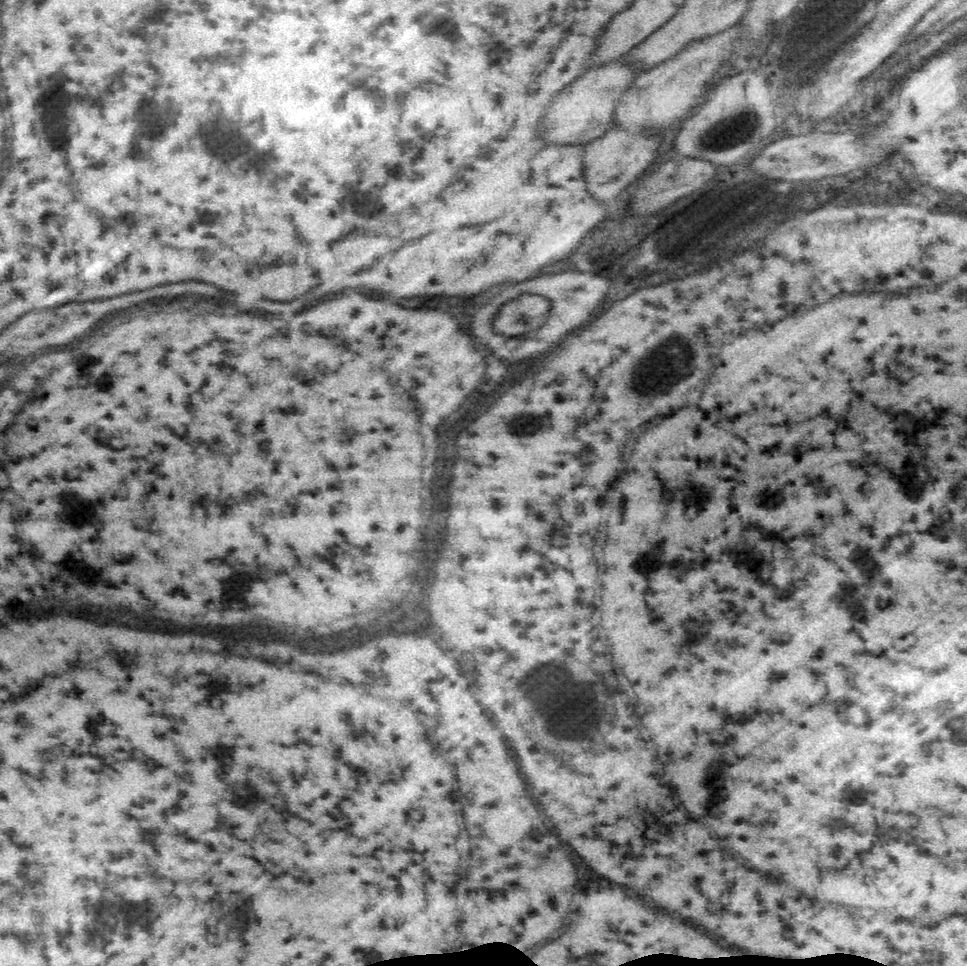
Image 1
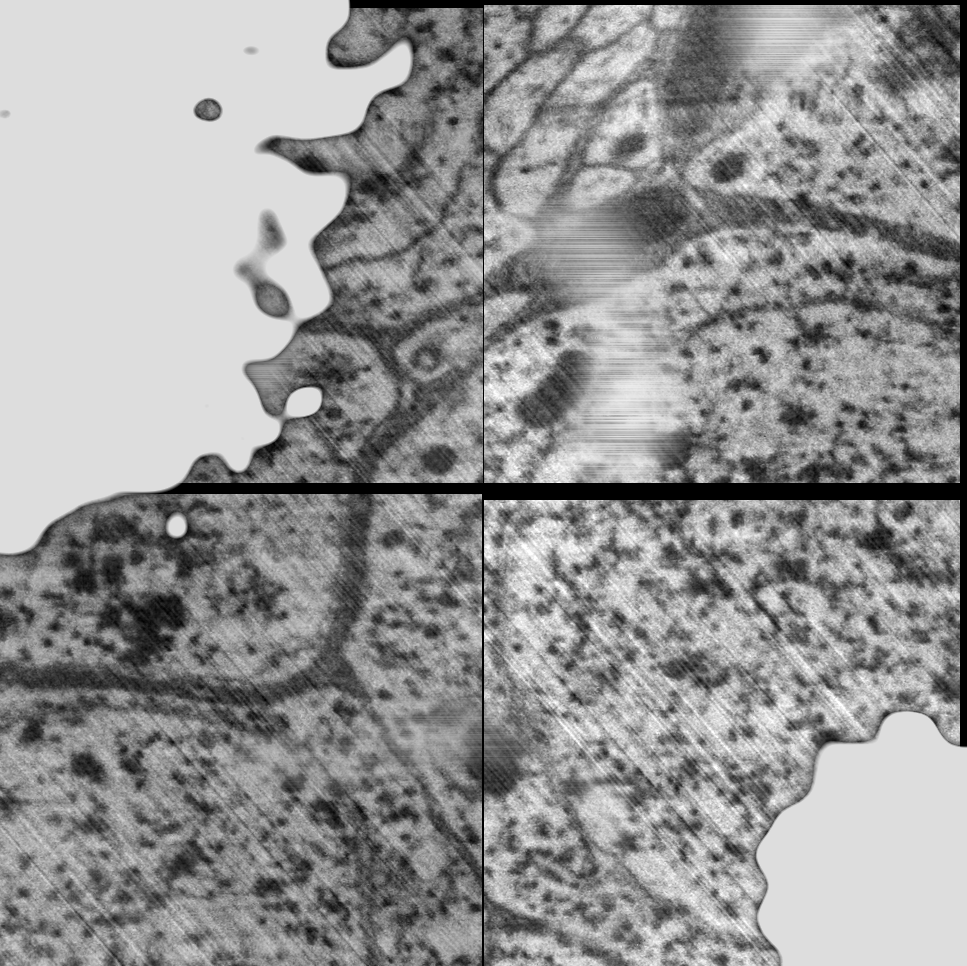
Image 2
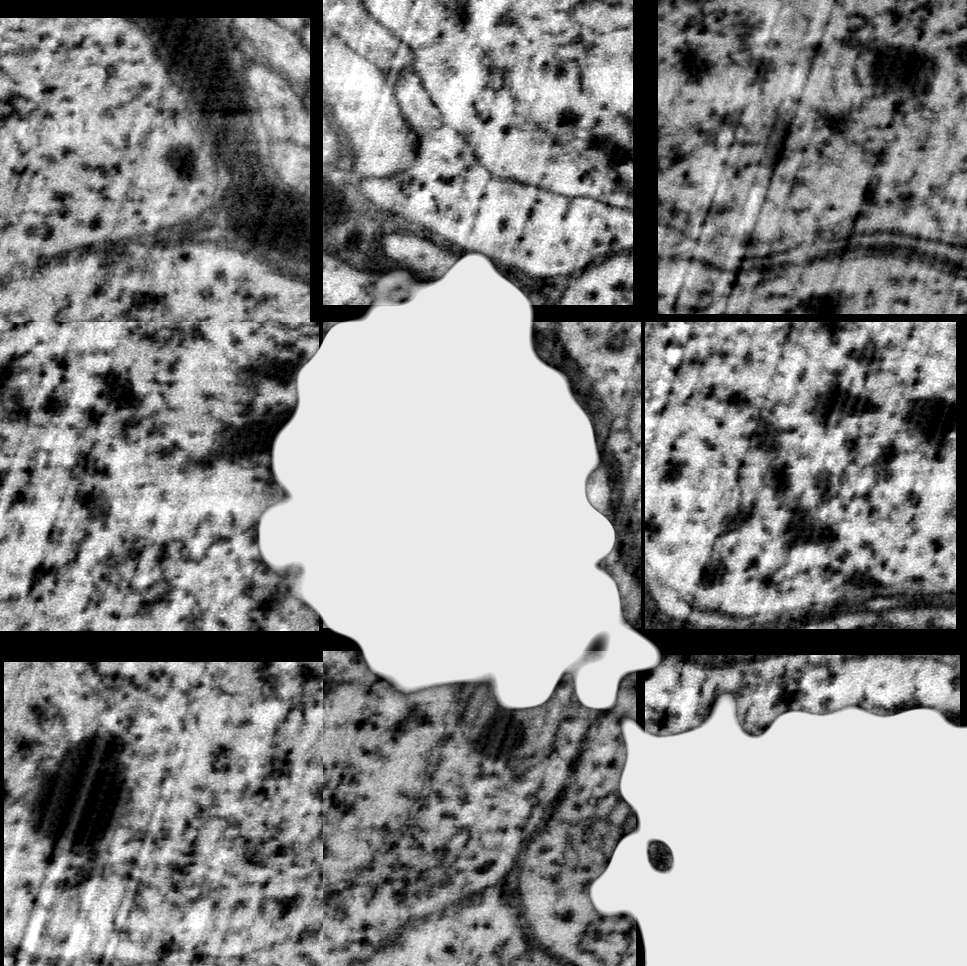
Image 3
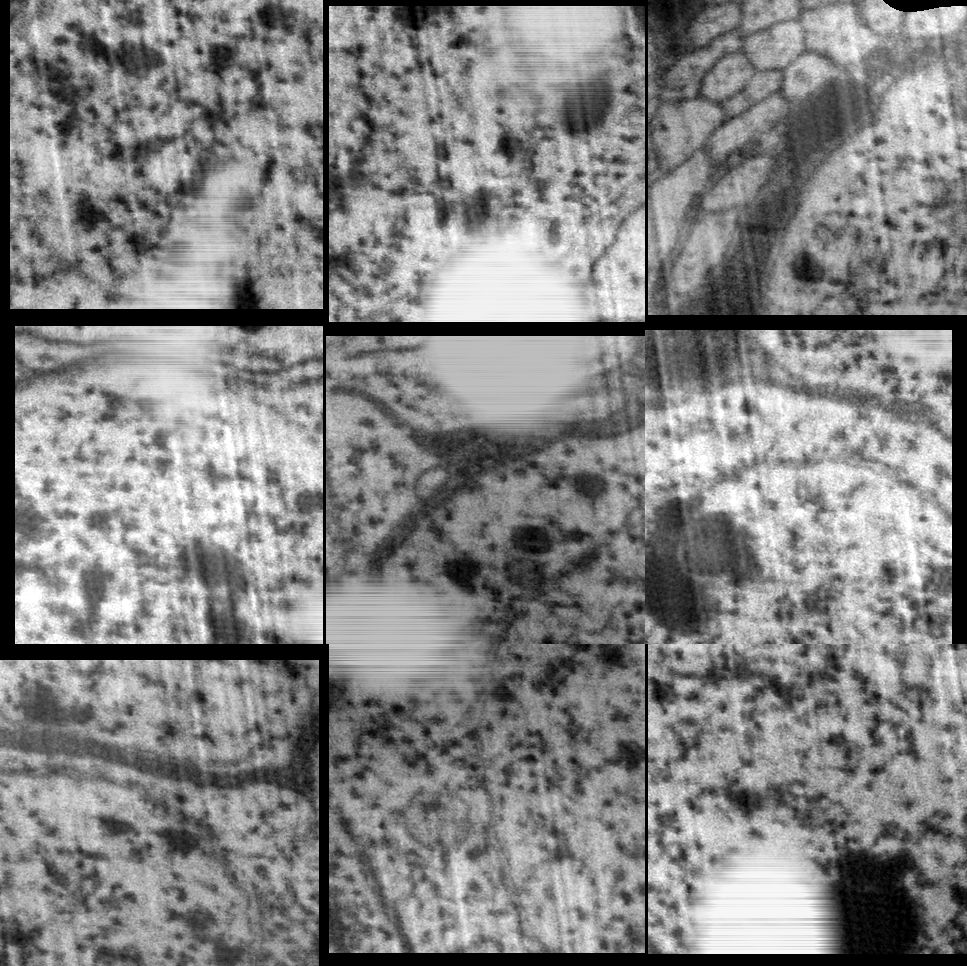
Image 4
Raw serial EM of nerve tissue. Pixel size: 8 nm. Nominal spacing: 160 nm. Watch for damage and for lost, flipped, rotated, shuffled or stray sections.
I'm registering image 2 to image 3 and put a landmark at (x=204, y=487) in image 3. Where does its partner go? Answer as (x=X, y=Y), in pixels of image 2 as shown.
(x=764, y=511)

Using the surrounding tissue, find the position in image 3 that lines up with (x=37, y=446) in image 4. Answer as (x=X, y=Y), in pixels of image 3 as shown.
(x=946, y=334)

